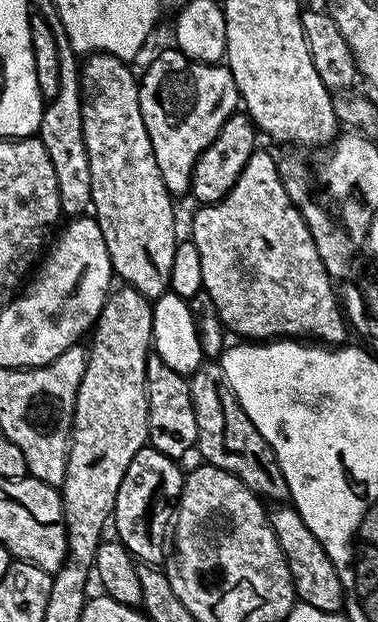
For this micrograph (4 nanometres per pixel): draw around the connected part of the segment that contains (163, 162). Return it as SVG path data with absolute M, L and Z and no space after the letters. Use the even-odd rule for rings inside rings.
M175 46L158 53L139 81L142 122L146 122L146 134L150 134L162 182L170 193L187 193L192 187L196 159L218 138L218 130L222 130L241 103L238 86L231 70L223 63L203 64L191 60Z

